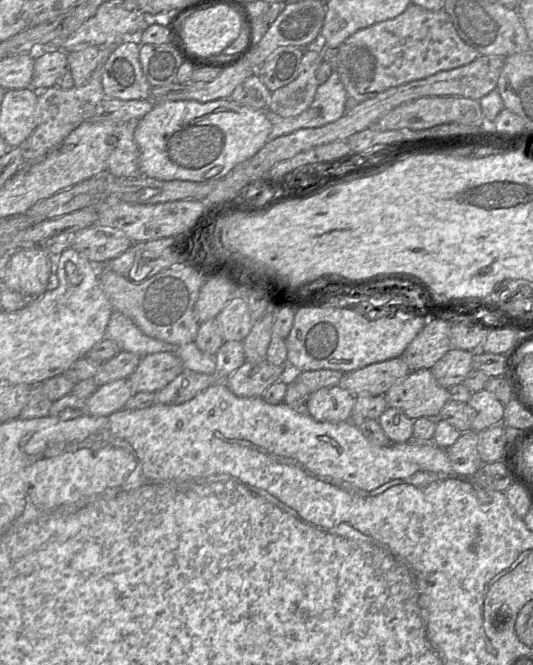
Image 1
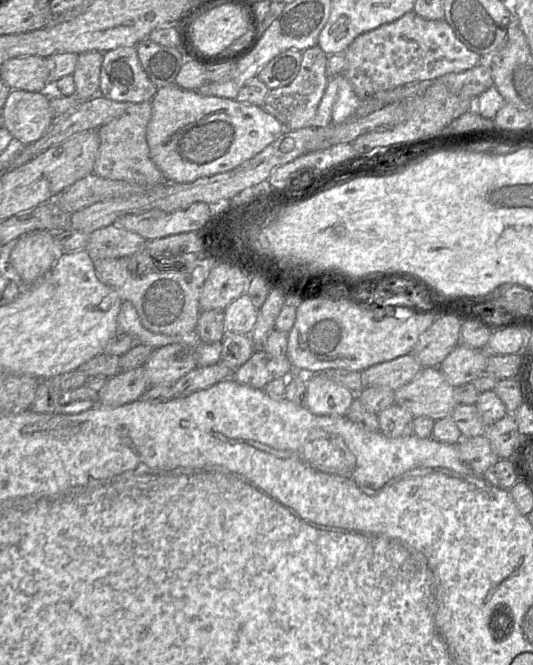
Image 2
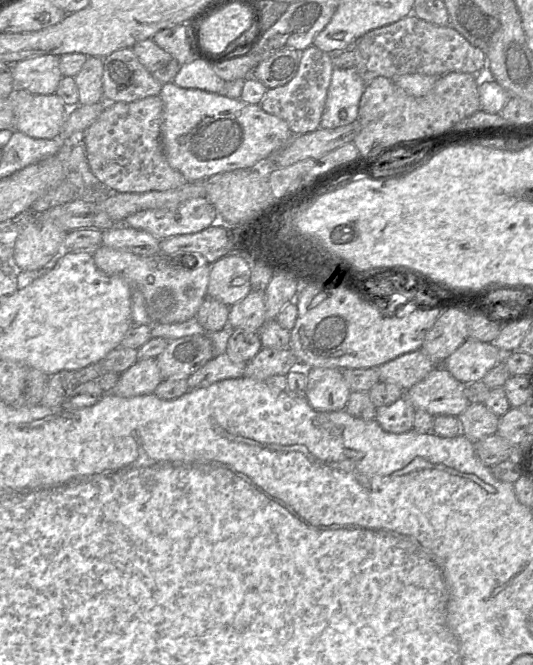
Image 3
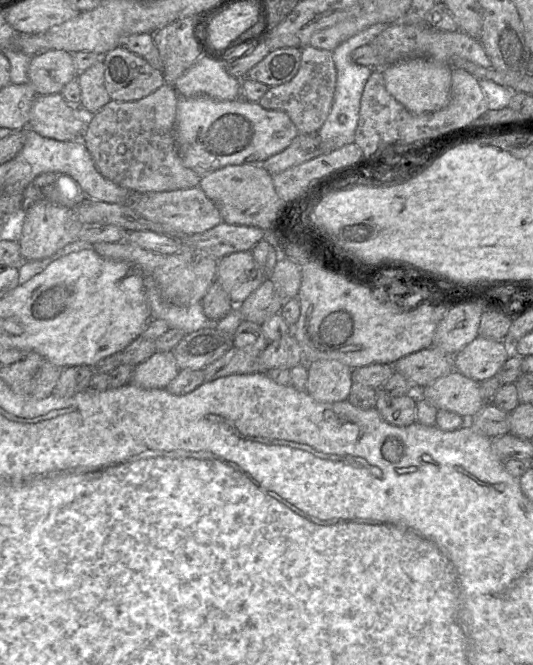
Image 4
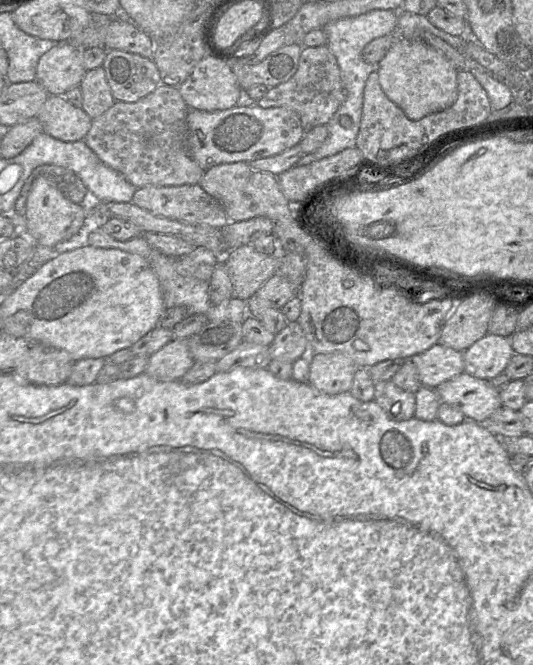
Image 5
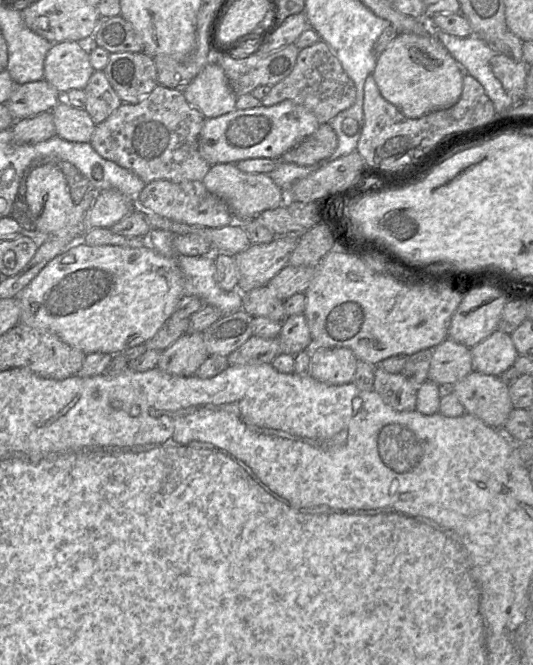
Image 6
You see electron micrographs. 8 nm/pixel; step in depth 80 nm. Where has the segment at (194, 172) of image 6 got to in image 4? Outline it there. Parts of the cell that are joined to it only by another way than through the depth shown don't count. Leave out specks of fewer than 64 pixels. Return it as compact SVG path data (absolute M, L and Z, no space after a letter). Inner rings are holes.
M164 84L155 92L137 101L111 100L99 111L87 117L87 126L81 140L93 157L98 171L131 193L164 192L197 187L201 177L184 165L175 138L177 102L176 89Z

